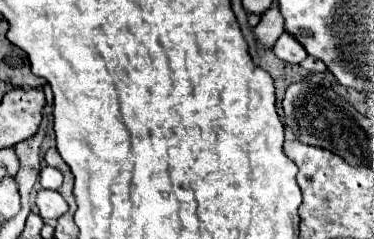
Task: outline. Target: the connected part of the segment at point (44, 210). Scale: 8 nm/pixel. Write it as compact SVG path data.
M39 190L37 206L39 206L41 218L45 218L45 220L47 218L55 218L57 220L59 216L63 216L69 210L69 206L63 200L63 196L59 192L53 192L53 190Z

